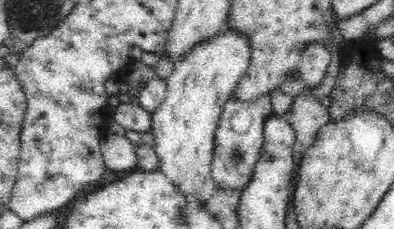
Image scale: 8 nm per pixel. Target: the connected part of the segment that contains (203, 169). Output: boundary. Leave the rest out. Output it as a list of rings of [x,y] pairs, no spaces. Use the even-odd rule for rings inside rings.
[[[229,26],[219,31],[208,41],[201,41],[185,56],[174,62],[172,73],[166,78],[166,96],[163,103],[152,112],[151,133],[154,137],[154,150],[160,161],[159,170],[166,175],[183,196],[196,196],[206,202],[217,188],[211,177],[211,161],[213,151],[213,137],[221,117],[221,109],[225,101],[236,91],[241,75],[250,63],[250,44],[244,35],[236,30],[229,30]]]

